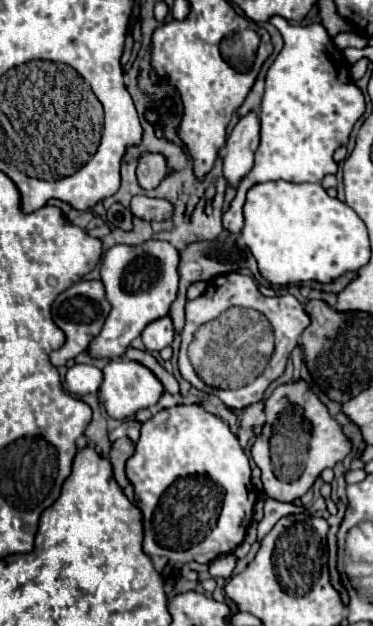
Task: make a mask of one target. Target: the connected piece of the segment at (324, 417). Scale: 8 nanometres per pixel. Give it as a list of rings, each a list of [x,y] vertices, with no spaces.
[[[304,381],[276,387],[274,393],[266,399],[264,409],[266,409],[266,423],[256,443],[252,445],[252,457],[256,465],[262,469],[262,485],[266,495],[276,501],[292,503],[300,499],[314,485],[314,481],[326,467],[334,467],[350,453],[350,441],[344,437],[340,425],[328,415],[324,403],[308,389]]]

